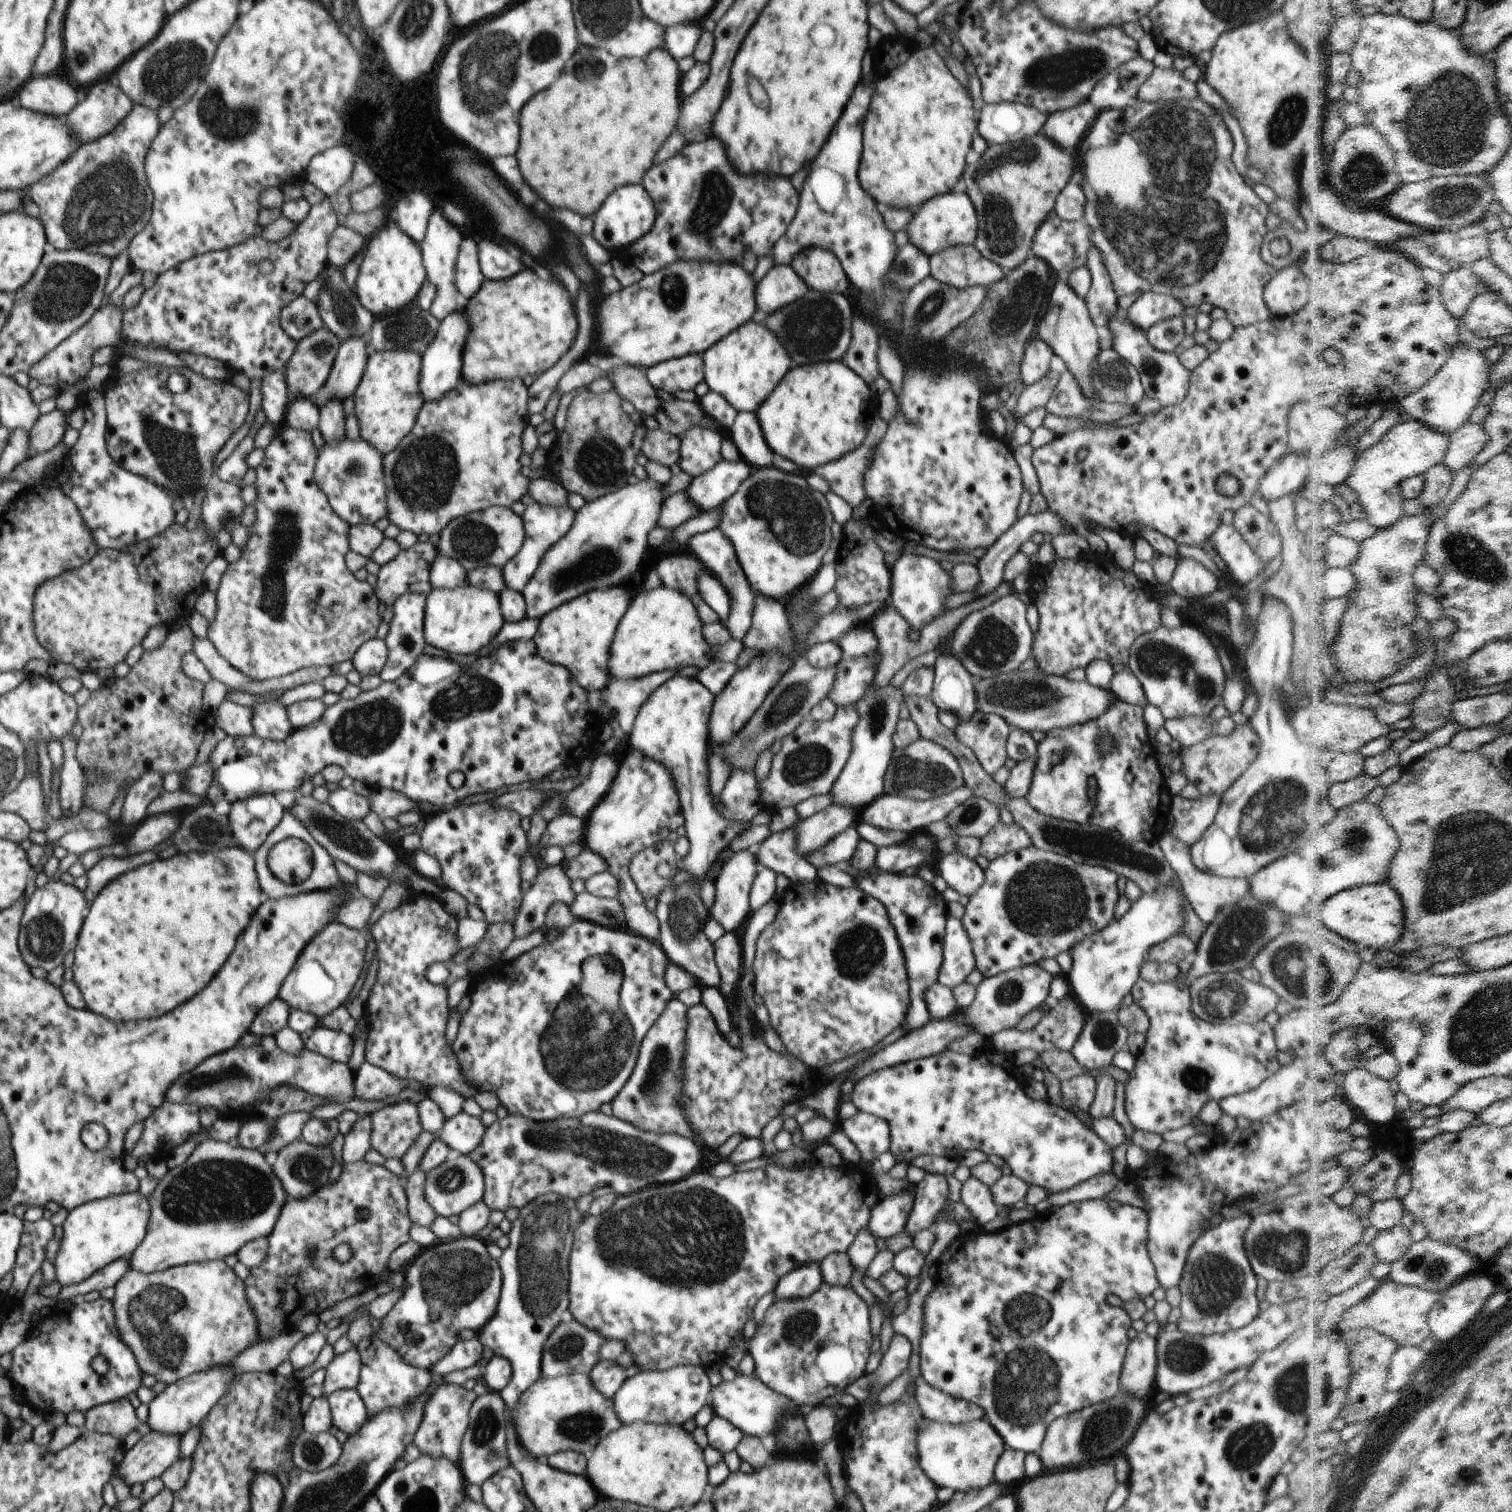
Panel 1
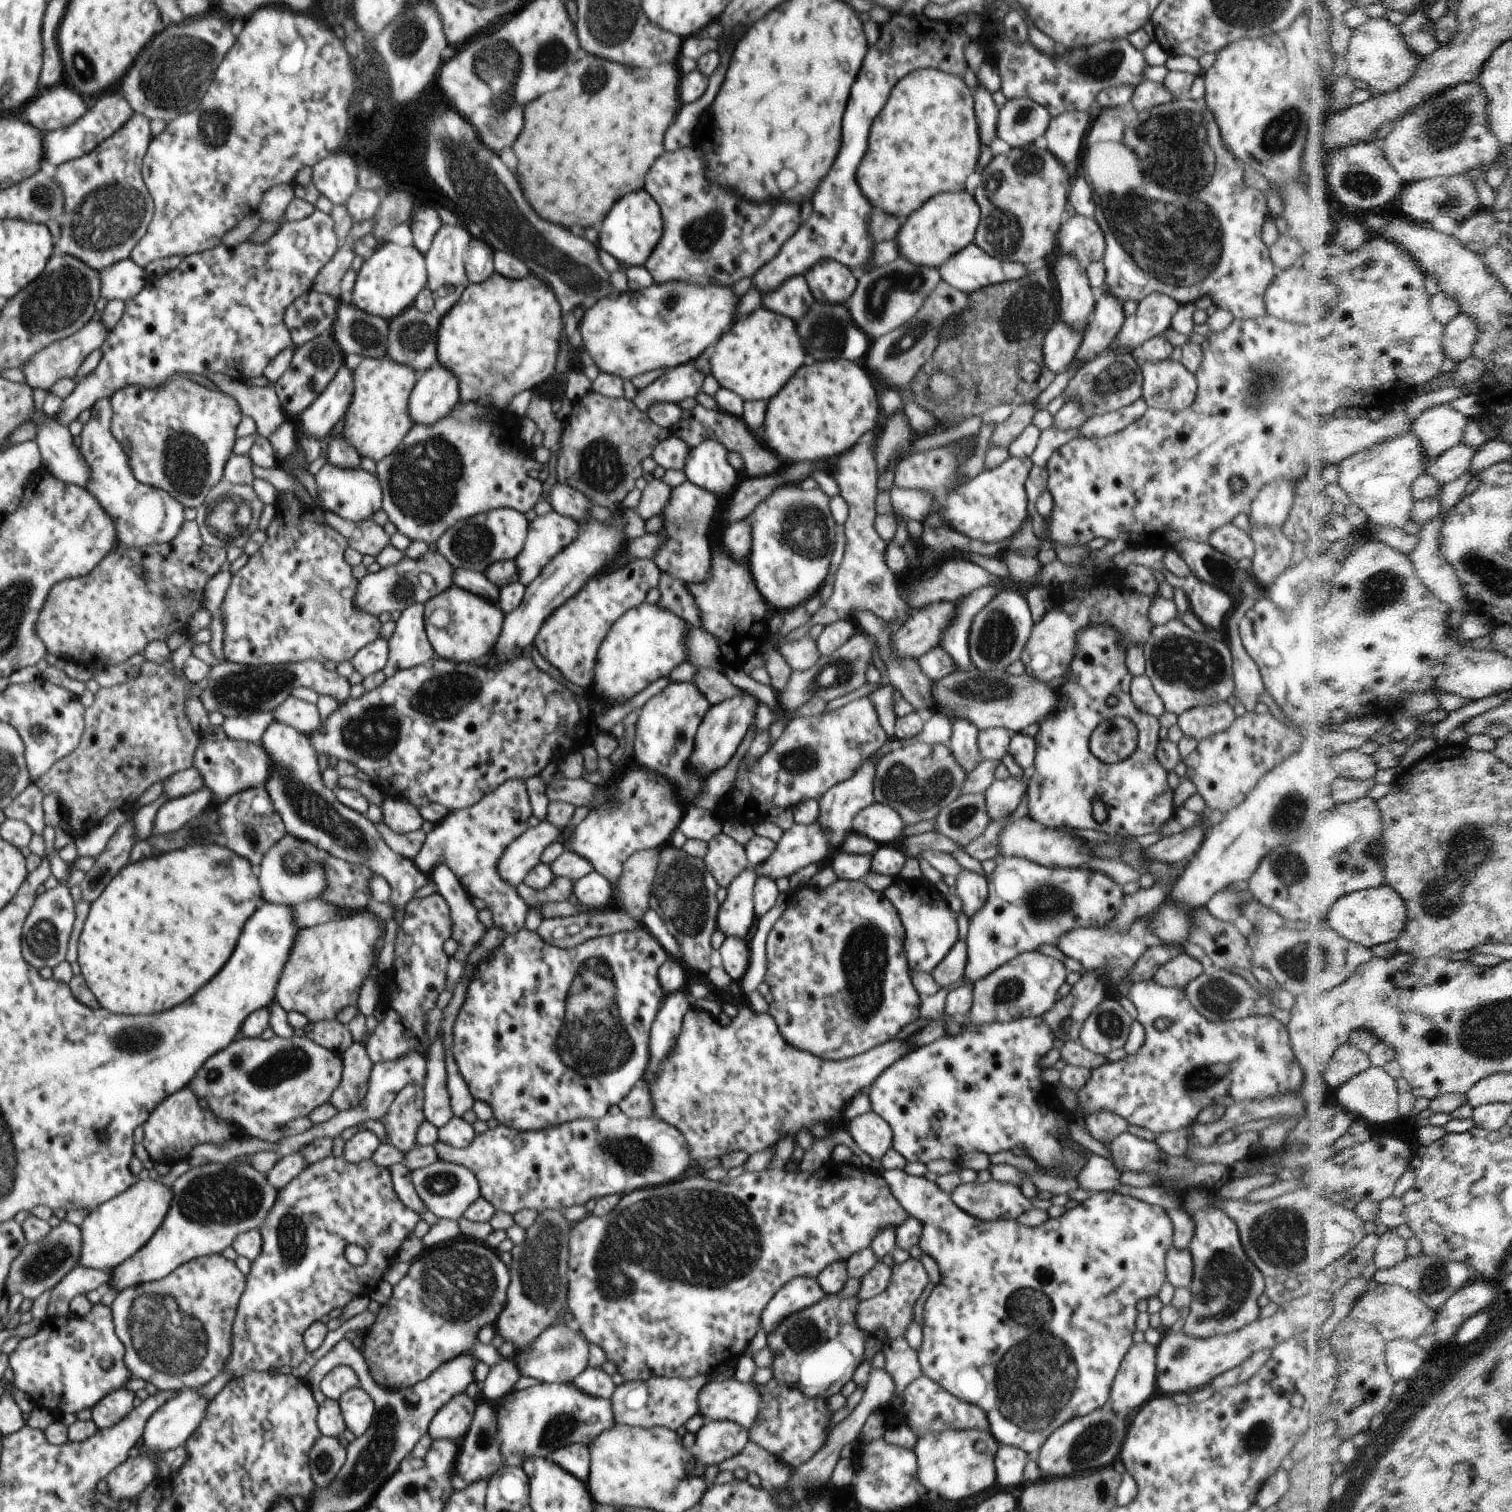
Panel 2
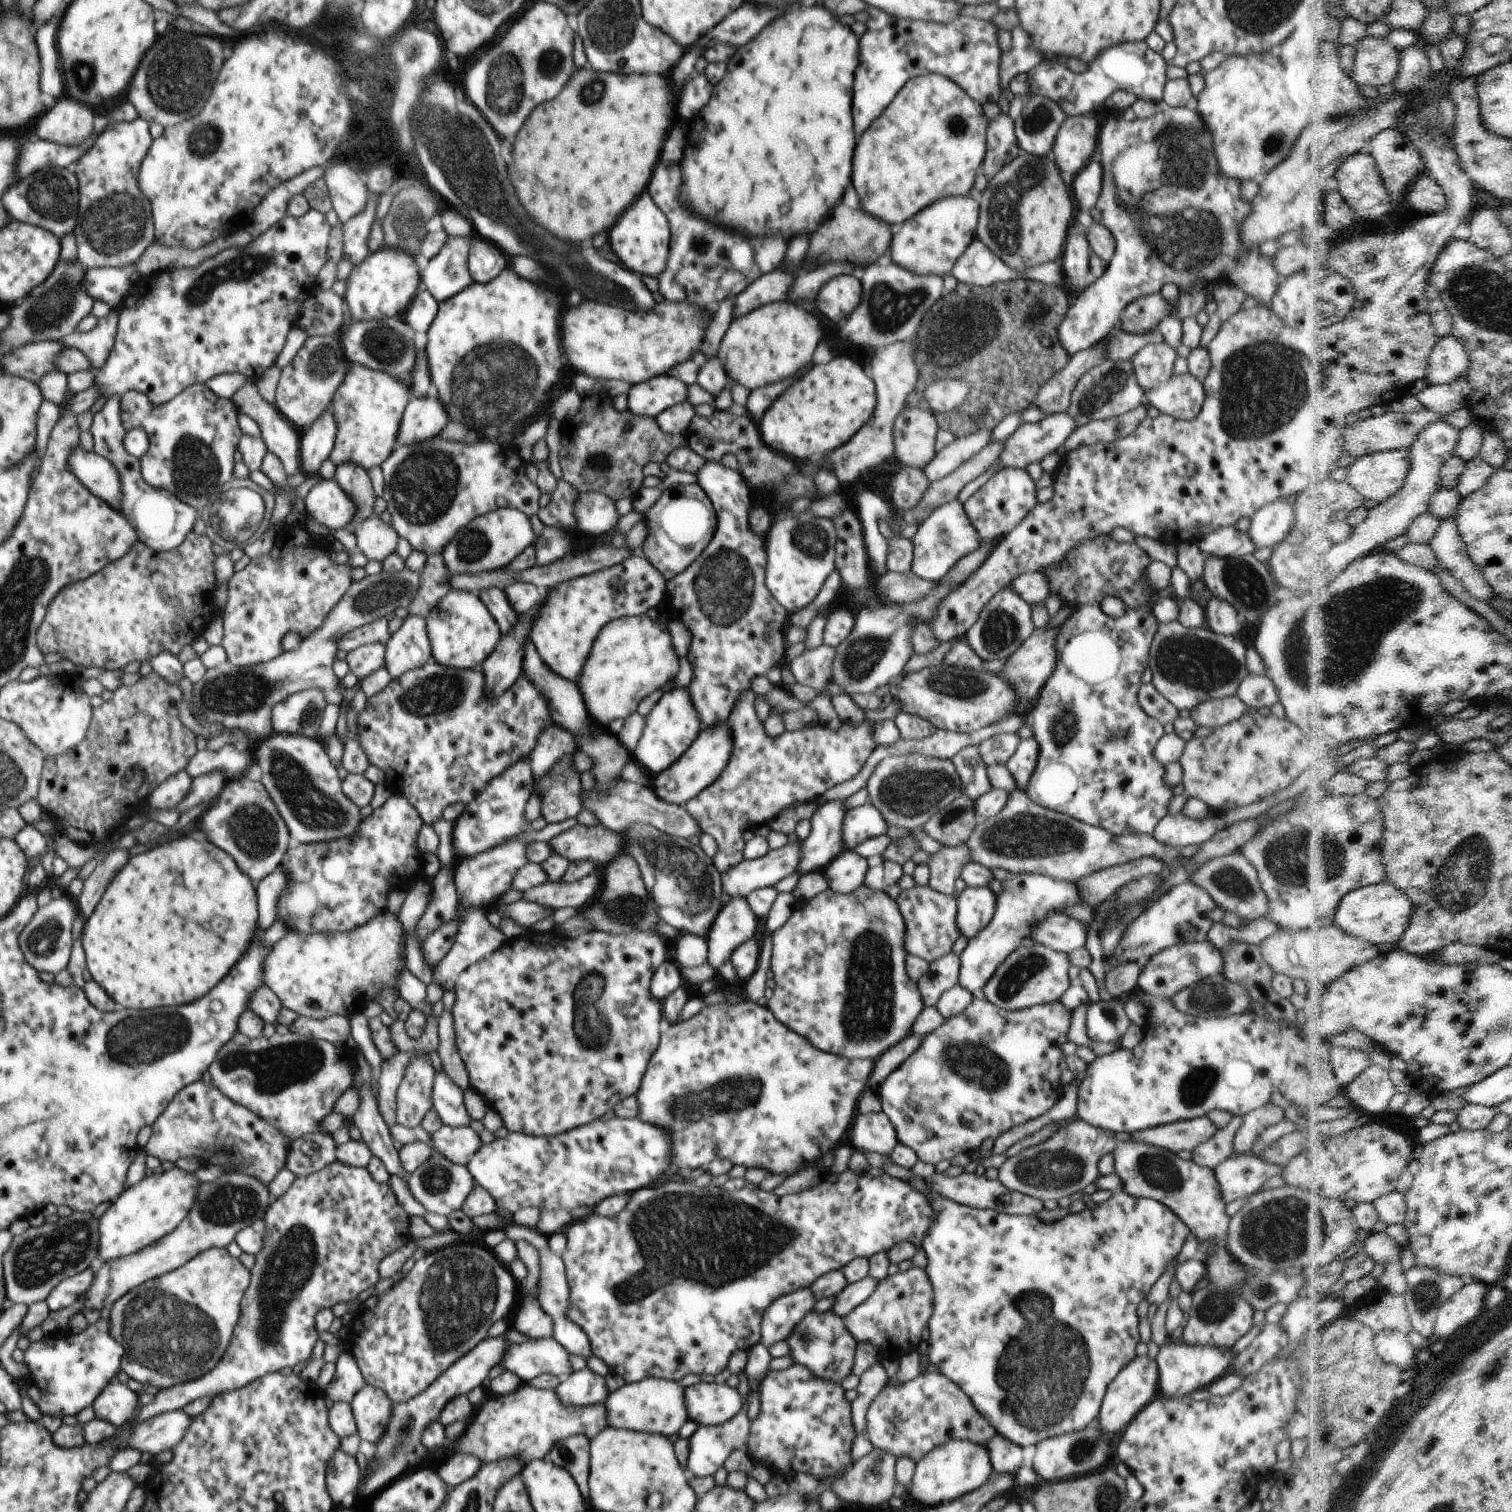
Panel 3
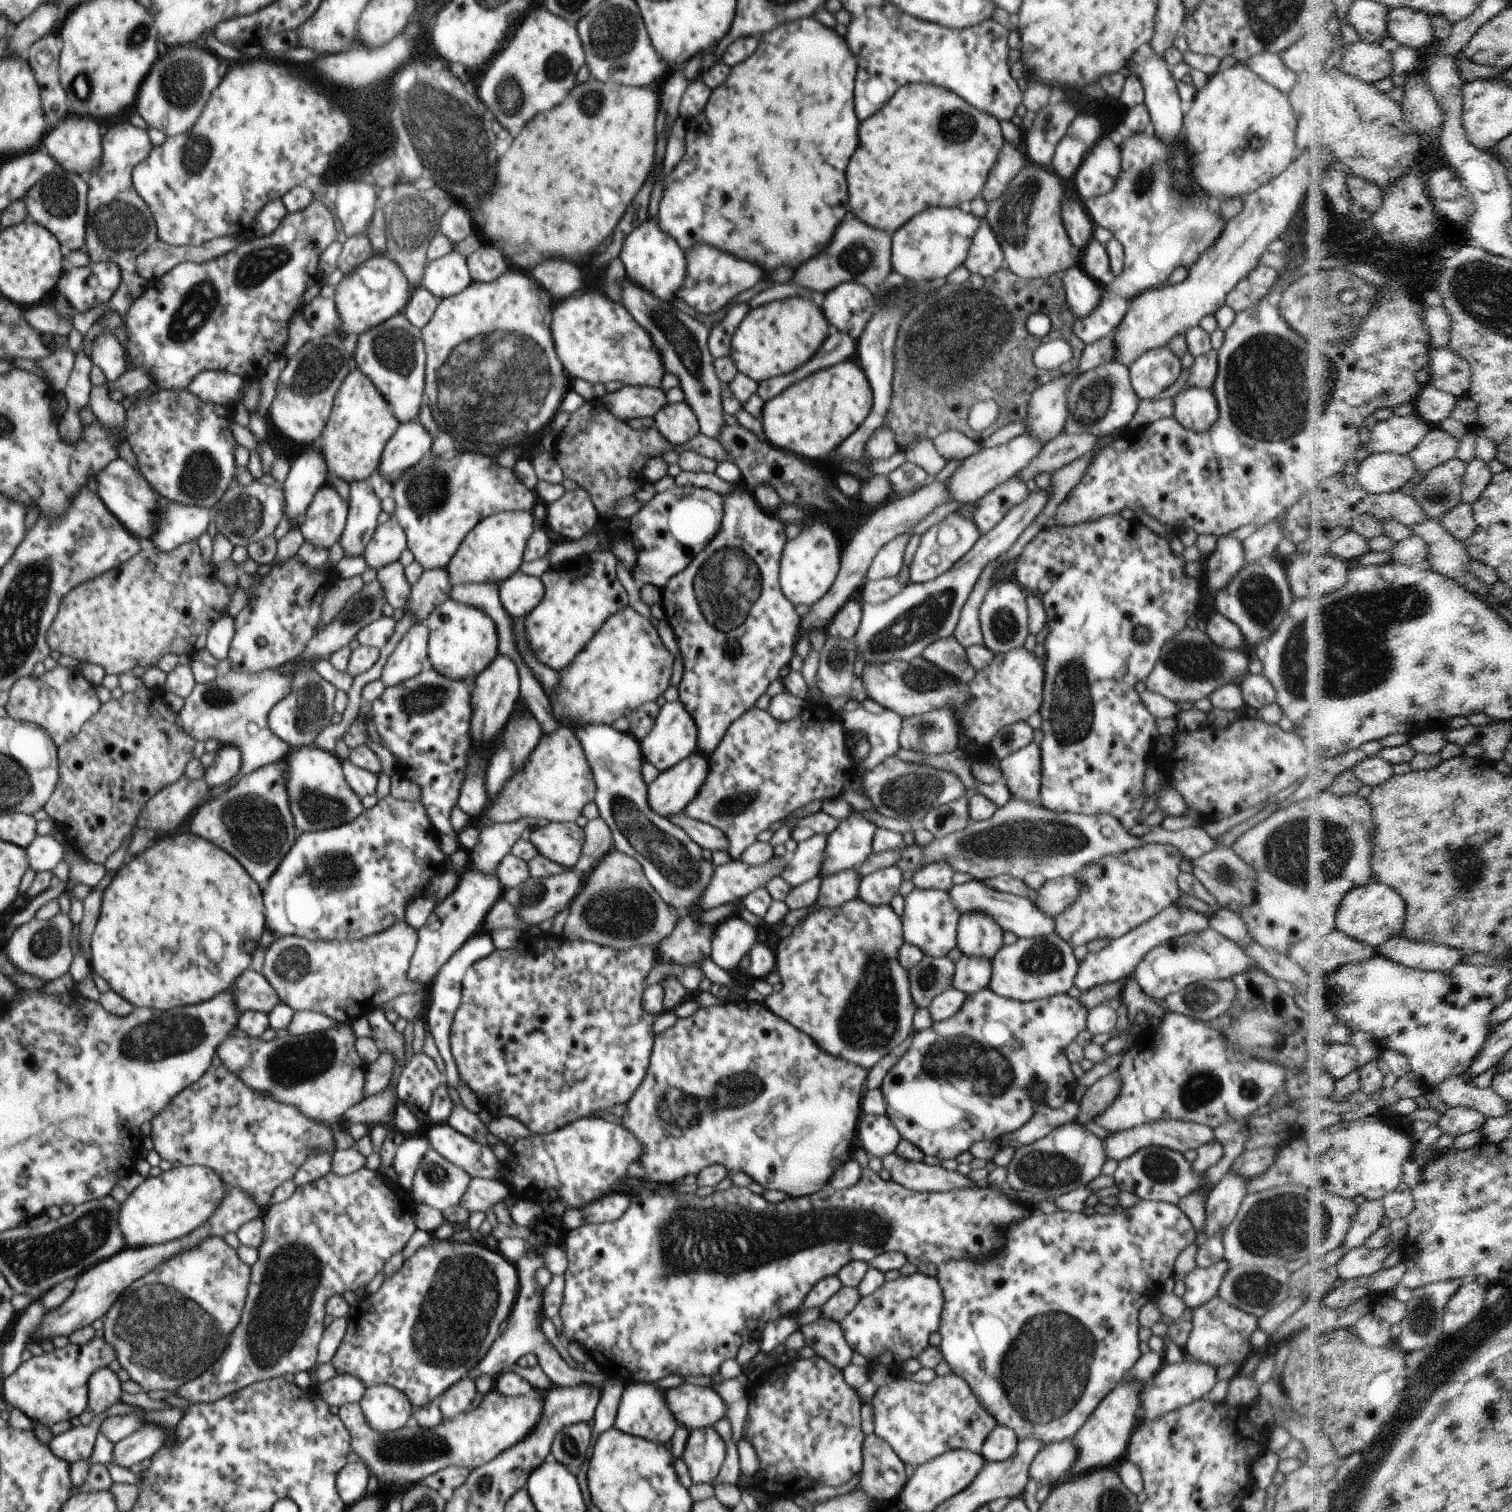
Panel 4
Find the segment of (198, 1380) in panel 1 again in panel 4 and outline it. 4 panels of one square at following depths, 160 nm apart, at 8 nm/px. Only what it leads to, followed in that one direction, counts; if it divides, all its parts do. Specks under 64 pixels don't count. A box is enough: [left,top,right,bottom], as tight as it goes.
[112,1424,167,1469]

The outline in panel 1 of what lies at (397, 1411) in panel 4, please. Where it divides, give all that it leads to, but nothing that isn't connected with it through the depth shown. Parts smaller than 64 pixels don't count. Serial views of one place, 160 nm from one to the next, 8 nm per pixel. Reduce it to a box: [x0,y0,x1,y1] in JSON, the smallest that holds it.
[326,1389,369,1435]

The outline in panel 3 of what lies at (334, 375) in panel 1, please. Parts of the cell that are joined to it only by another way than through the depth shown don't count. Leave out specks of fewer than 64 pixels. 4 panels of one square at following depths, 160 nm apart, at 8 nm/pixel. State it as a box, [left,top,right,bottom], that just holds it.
[300,406,336,476]

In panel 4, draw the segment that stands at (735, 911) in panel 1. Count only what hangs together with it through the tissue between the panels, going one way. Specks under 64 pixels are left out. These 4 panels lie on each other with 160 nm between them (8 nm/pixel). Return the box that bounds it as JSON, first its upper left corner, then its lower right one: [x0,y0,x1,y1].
[711,913,757,974]

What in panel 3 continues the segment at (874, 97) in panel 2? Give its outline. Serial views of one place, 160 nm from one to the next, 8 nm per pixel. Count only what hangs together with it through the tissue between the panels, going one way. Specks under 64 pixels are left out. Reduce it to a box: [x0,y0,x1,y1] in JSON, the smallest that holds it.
[732,5,1003,318]

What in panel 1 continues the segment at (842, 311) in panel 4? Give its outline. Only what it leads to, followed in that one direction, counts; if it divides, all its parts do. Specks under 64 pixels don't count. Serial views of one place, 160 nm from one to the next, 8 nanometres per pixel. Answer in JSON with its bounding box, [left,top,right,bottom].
[792,247,850,294]

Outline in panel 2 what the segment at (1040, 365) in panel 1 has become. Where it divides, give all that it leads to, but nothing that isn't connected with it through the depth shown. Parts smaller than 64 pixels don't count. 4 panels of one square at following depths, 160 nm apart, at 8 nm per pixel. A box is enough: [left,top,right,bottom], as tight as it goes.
[1043,321,1085,374]

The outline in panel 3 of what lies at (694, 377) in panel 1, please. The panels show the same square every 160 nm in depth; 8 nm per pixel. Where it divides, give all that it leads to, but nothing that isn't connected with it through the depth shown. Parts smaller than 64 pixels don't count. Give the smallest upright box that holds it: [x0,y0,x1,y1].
[627,375,687,417]

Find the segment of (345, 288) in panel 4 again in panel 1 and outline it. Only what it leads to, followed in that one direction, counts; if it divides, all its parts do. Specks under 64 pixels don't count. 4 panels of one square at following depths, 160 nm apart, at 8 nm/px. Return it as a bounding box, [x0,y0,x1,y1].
[355,223,426,318]

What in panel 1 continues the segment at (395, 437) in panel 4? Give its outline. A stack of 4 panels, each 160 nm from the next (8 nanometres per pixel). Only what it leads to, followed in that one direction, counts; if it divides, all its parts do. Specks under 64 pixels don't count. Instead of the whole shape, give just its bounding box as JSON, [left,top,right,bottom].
[419,308,469,402]

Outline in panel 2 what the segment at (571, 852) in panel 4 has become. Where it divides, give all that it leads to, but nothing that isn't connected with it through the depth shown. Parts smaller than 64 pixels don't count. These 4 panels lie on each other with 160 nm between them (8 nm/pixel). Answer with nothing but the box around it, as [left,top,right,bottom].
[567,768,683,888]

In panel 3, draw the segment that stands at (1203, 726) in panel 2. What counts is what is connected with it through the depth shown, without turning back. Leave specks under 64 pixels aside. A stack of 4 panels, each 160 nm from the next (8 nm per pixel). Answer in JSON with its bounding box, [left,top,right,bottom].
[1191,695,1247,729]

